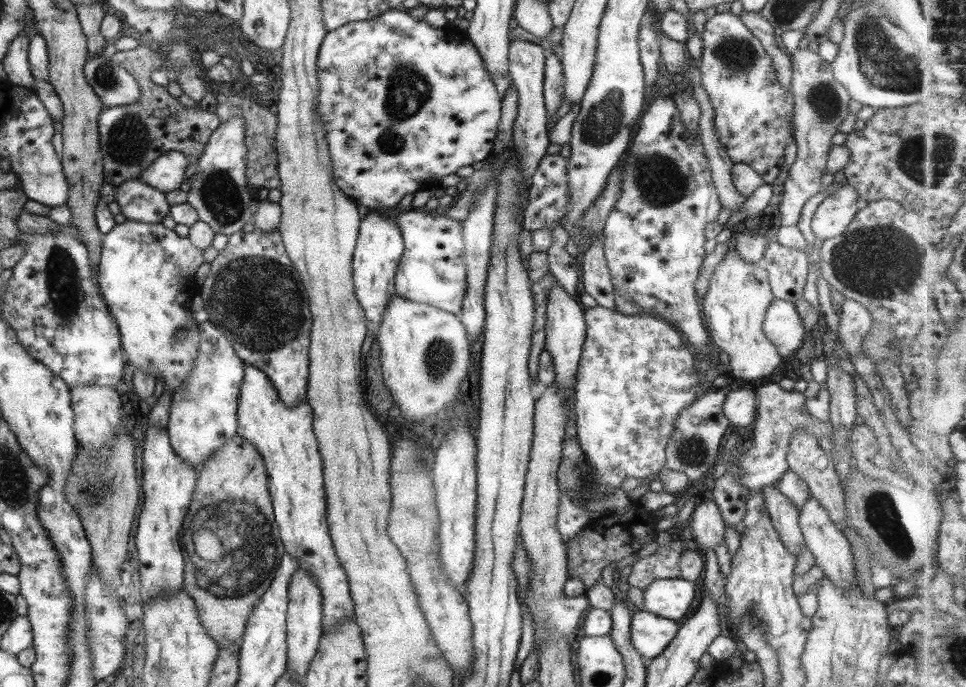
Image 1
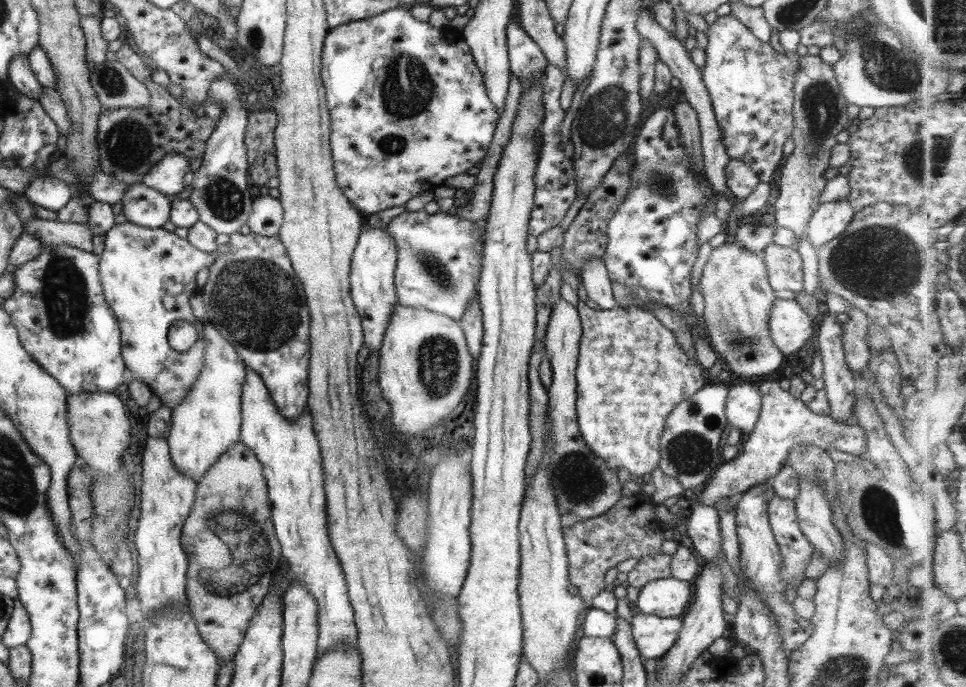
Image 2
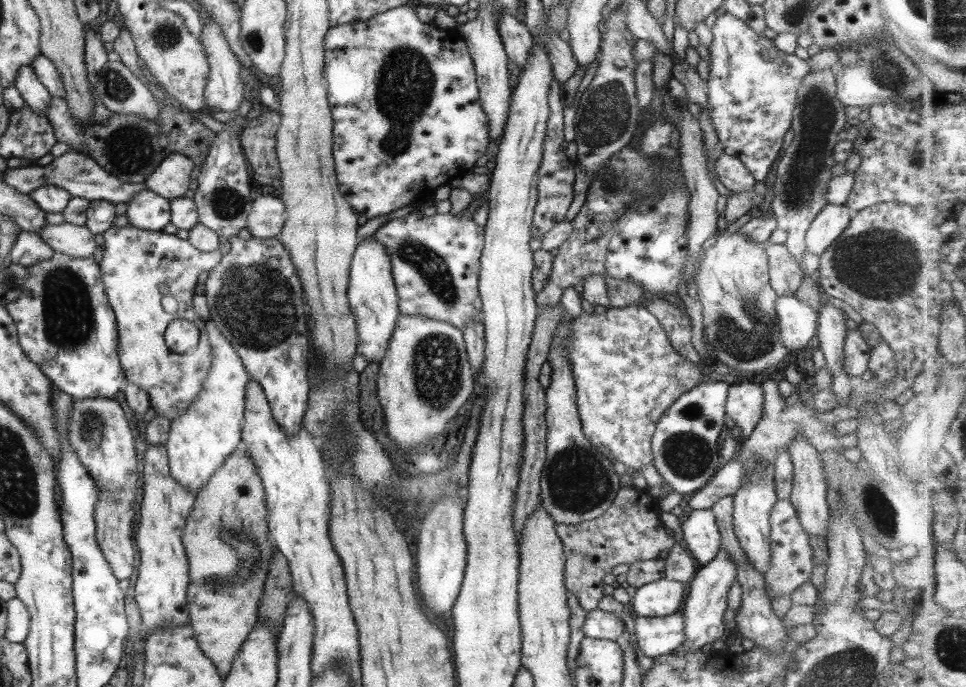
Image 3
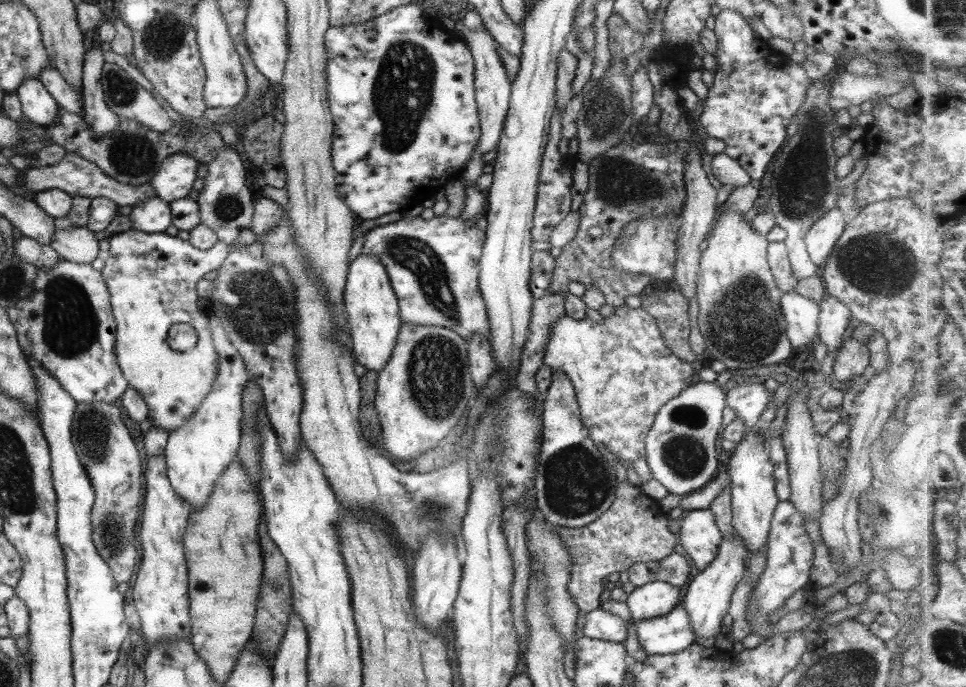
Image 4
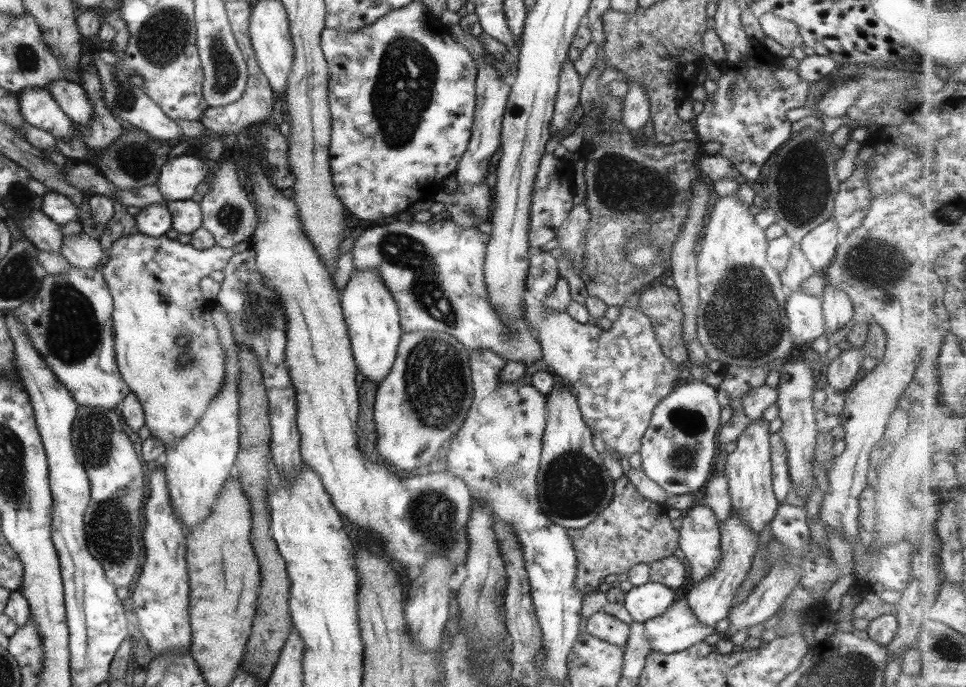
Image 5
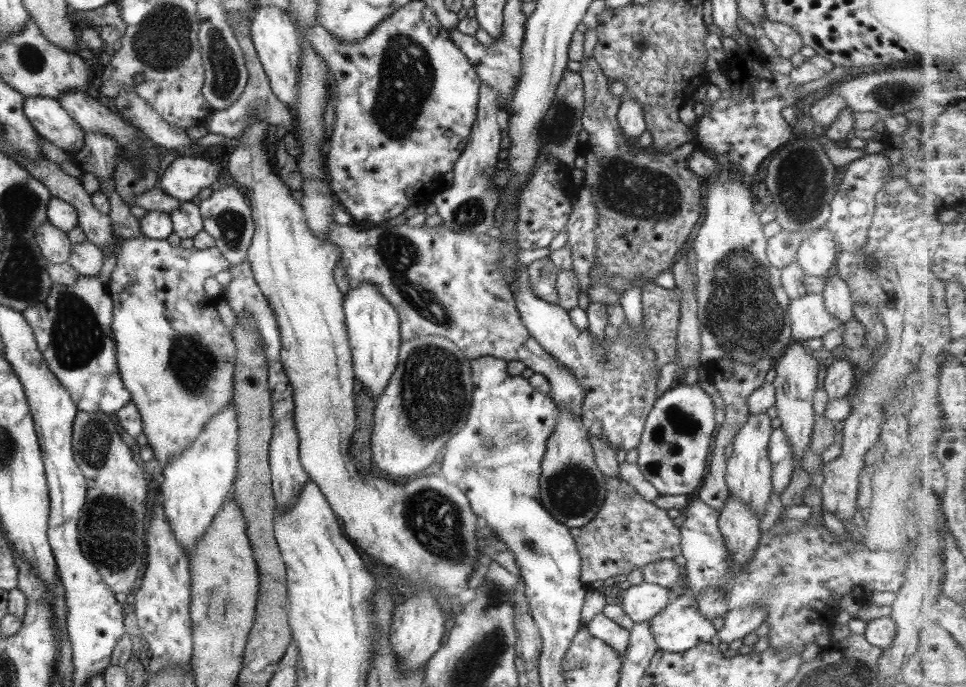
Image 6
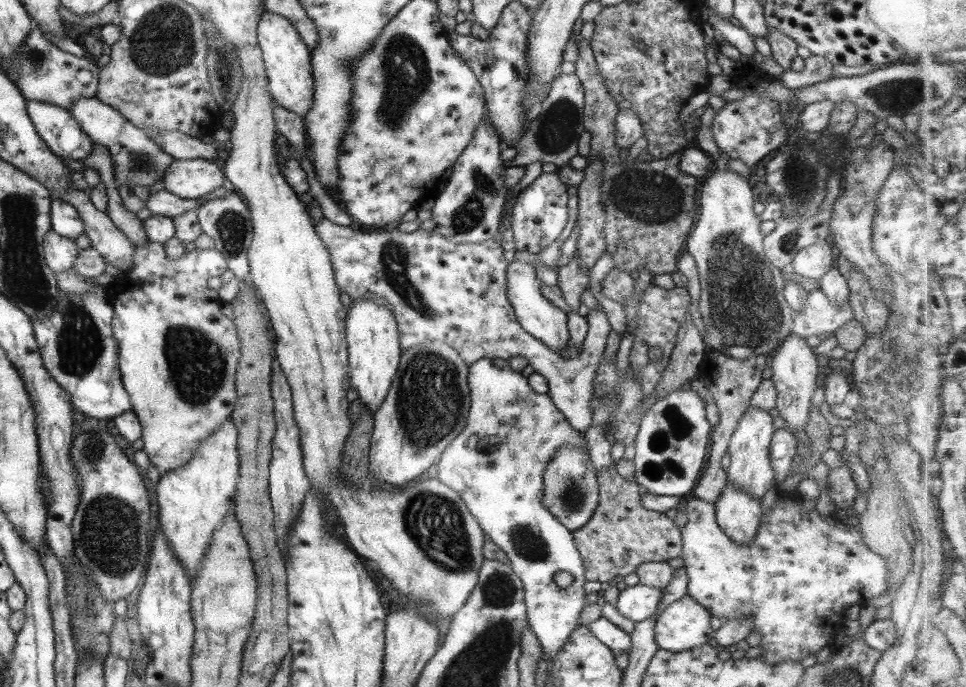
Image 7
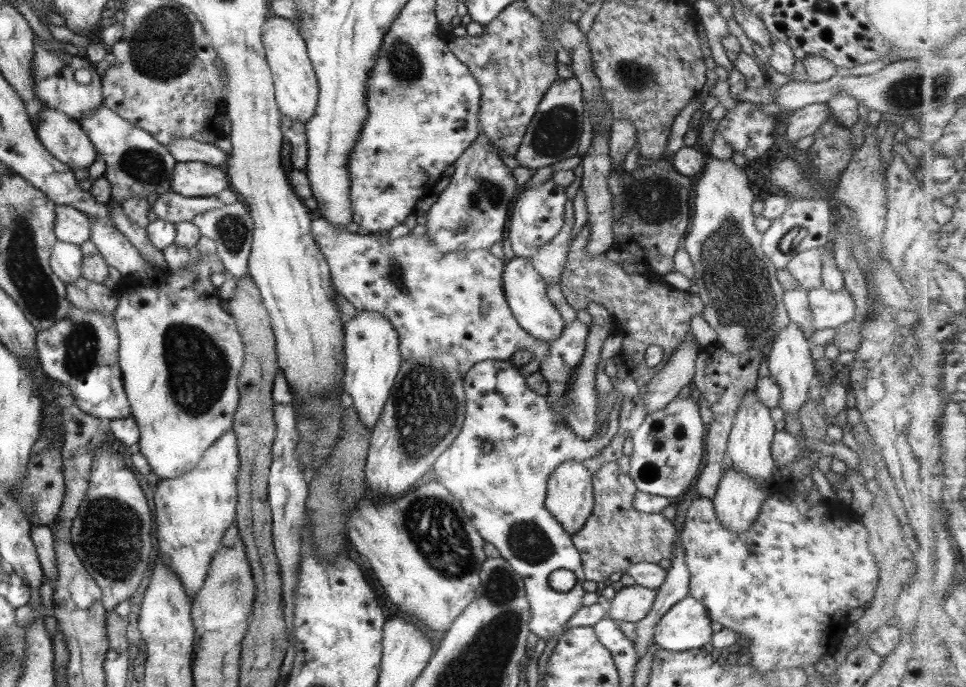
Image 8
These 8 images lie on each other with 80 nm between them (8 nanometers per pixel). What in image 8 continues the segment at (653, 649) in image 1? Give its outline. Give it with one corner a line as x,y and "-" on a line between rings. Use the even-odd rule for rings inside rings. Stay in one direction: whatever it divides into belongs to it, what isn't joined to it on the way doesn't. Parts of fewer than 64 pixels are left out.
687,595
662,615
652,640
661,650
682,652
703,649
712,634
711,620
703,603

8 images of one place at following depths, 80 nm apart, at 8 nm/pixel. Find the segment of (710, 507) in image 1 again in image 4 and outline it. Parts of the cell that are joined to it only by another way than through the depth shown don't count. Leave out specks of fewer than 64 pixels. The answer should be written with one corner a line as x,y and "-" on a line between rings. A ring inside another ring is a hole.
708,509
685,512
681,516
678,538
697,572
705,570
705,567
713,562
722,541
714,514

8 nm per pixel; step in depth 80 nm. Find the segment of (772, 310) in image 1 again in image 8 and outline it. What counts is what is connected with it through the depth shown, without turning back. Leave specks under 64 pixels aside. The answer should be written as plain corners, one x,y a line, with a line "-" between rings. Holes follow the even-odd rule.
822,286
807,292
812,329
837,328
853,321
855,303
844,288
826,291

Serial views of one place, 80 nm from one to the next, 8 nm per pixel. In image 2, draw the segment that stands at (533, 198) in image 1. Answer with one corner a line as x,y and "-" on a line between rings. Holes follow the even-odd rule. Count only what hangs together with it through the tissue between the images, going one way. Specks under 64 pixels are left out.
548,64
544,68
542,105
544,106
544,117
540,124
541,150
537,159
537,166
534,174
534,201
533,208
528,220
528,234
539,236
542,232
557,226
565,211
576,196
576,182
571,158
566,158
562,150
557,147
563,145
559,135
561,120
564,110
559,105
559,93
563,84
564,76
561,71

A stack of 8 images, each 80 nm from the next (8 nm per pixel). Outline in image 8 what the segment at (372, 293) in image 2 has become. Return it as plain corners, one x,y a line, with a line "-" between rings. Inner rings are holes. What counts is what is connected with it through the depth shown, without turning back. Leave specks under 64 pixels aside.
367,310
357,311
355,317
347,318
343,328
345,370
341,384
345,394
351,396
353,411
357,412
361,425
367,430
372,430
381,415
385,401
389,398
394,379
401,367
398,336
385,318

